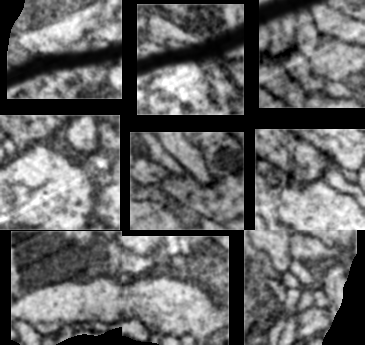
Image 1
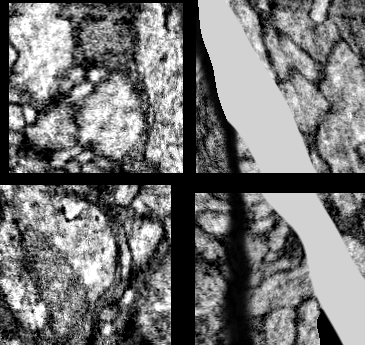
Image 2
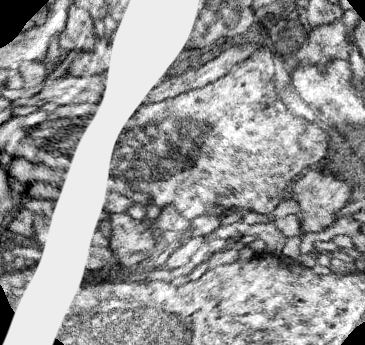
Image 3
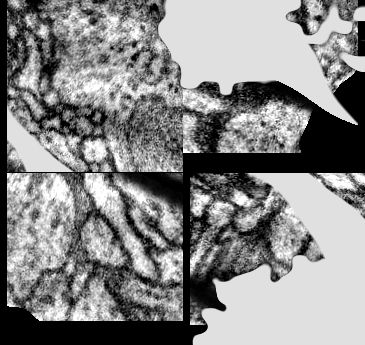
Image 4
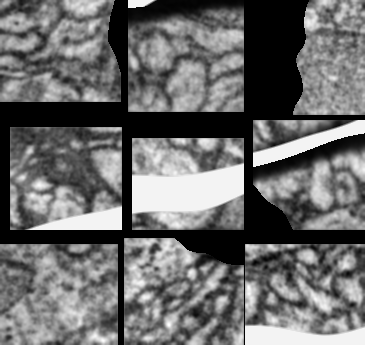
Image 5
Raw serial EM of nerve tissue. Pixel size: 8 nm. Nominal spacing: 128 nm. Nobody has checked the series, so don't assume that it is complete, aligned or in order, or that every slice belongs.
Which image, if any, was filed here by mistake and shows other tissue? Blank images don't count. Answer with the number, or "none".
none

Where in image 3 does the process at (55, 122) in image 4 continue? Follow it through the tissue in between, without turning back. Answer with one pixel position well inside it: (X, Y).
(251, 218)

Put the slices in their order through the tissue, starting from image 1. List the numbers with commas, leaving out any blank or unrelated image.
1, 2, 5, 3, 4

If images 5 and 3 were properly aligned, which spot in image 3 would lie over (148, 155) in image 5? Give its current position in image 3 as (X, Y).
(290, 214)

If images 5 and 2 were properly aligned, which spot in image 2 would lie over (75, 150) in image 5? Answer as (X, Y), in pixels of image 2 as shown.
(133, 305)

